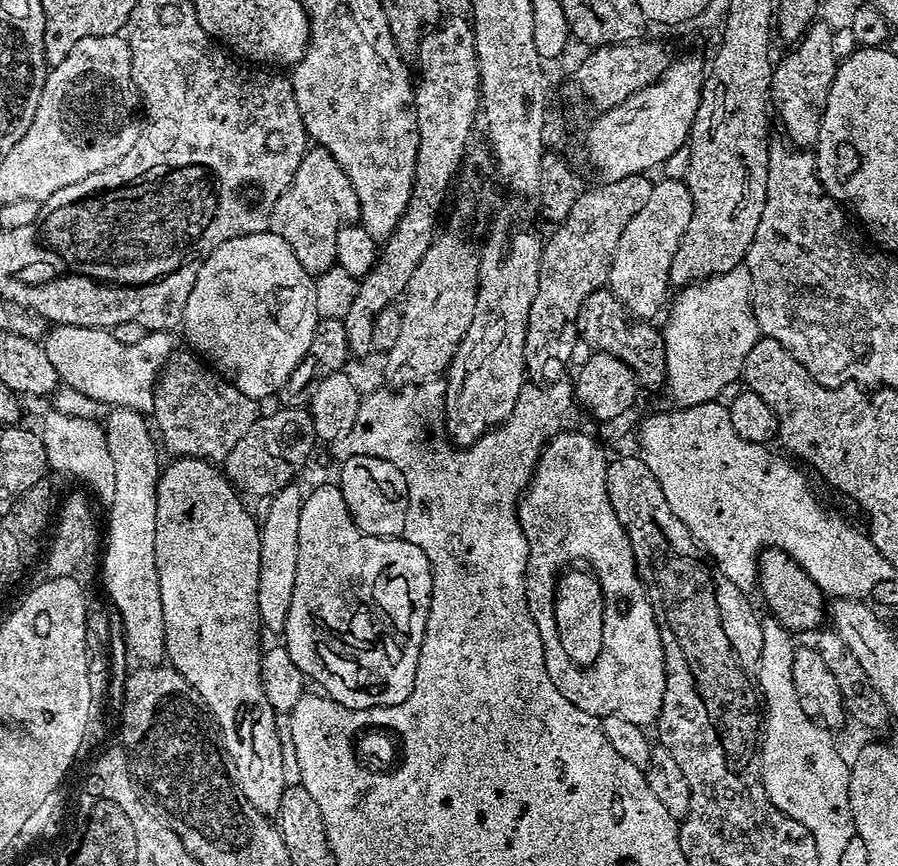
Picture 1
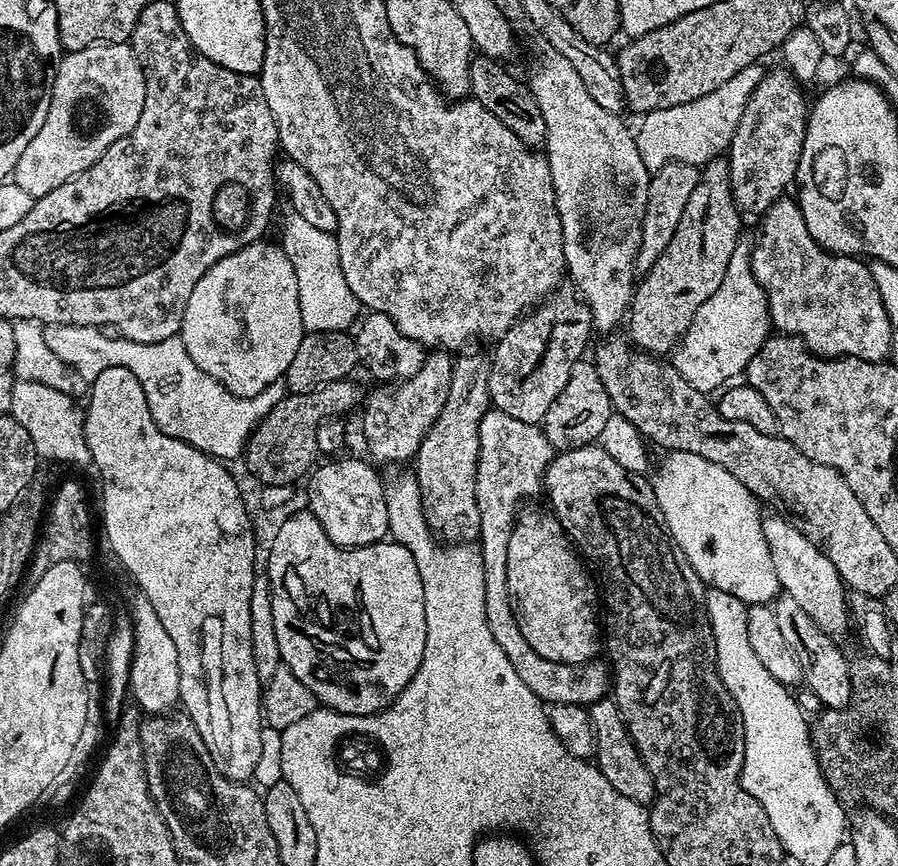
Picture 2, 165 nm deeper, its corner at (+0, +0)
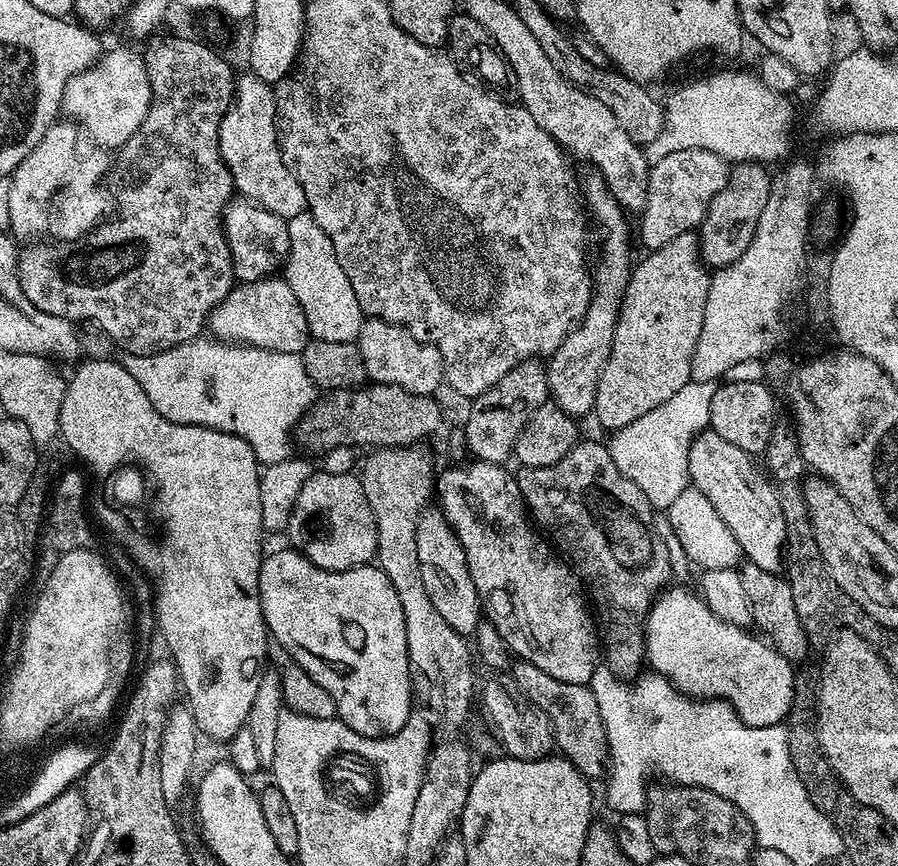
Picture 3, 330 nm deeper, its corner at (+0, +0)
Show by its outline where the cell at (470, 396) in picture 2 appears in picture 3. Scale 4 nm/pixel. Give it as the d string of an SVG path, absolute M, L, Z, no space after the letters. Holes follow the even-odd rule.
M439 510L421 511L416 523L416 541L418 542L418 566L422 570L422 586L426 586L426 595L434 602L434 610L446 618L450 626L460 636L471 637L482 618L480 596L470 578L466 554L462 550L456 531L448 525L448 519Z

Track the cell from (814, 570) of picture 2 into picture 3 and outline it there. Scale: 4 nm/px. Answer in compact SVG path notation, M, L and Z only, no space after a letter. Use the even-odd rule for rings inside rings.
M705 430L693 438L690 446L689 481L691 487L697 488L702 494L706 494L706 498L712 503L718 518L722 518L722 522L726 524L730 534L734 534L747 563L762 566L762 570L767 572L779 573L782 568L782 549L785 547L783 512L779 506L777 489L768 485L769 477L763 471L760 473L752 465L752 460L753 457L749 453L738 450L738 446L726 442L726 438L718 438L716 432Z

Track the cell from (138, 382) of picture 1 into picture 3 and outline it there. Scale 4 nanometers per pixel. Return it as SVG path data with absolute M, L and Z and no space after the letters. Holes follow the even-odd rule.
M204 339L182 342L158 354L135 356L125 352L122 363L134 374L134 382L146 390L150 406L162 418L234 434L252 447L261 466L291 457L296 425L318 399L316 383L306 374L303 355Z

